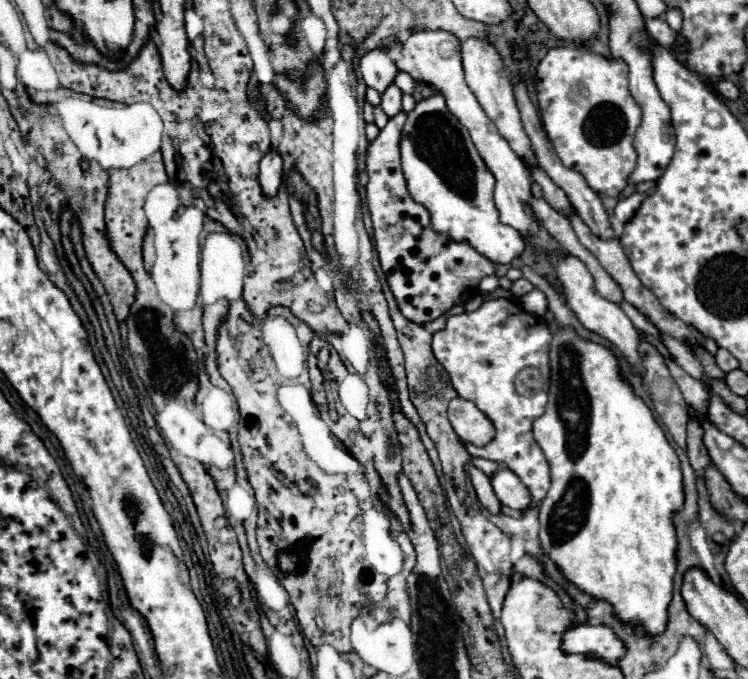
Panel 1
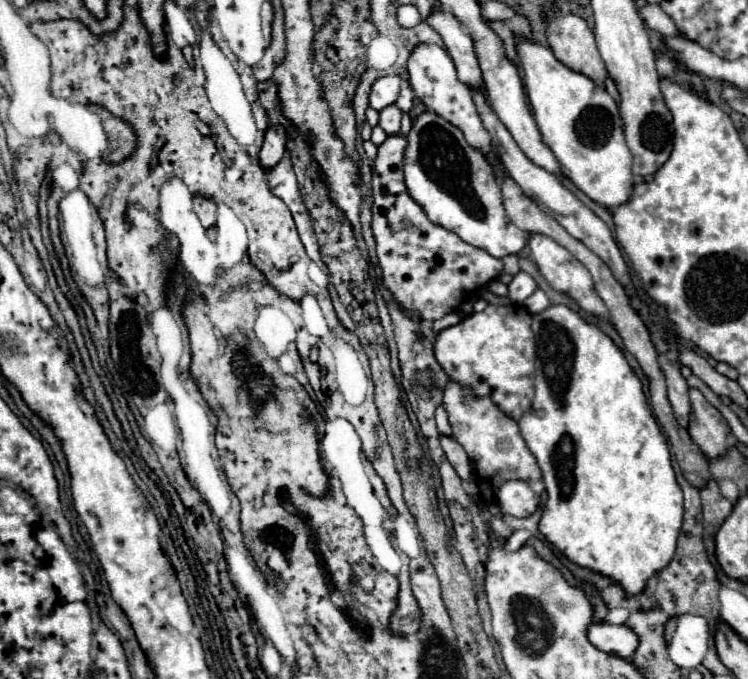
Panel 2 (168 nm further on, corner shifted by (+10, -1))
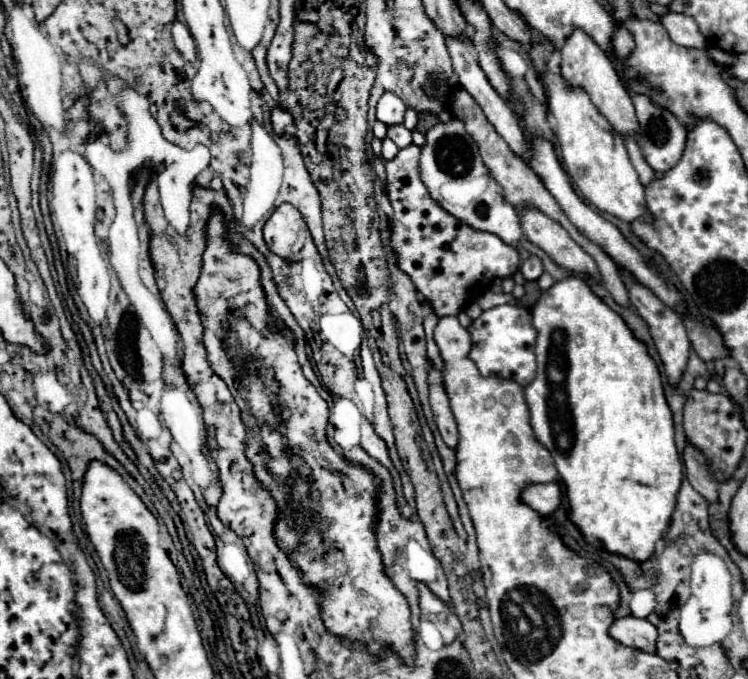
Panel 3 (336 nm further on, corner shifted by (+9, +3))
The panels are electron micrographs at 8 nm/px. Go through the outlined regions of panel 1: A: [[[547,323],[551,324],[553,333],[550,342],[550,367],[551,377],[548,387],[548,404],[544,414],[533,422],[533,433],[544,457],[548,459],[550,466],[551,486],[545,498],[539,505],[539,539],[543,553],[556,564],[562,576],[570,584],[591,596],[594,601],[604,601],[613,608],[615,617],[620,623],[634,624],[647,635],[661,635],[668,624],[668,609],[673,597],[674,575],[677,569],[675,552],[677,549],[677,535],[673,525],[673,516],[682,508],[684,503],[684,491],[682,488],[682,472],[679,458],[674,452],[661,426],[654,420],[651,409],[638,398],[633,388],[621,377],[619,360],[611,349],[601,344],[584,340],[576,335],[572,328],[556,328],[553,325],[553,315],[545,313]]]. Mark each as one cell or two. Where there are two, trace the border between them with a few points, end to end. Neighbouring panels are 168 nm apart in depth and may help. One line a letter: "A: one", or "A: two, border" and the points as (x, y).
A: one

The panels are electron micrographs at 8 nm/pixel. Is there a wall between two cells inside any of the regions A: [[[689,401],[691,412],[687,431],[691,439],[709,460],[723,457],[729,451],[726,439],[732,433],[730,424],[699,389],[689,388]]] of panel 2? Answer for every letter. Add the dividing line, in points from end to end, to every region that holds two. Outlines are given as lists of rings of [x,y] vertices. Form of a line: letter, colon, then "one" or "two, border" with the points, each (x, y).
A: one

